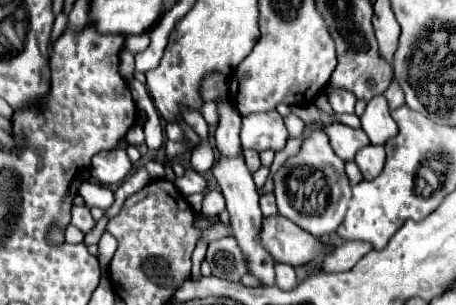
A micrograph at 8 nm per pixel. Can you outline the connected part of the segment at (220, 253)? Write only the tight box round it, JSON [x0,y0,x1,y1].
[206,237,246,281]

